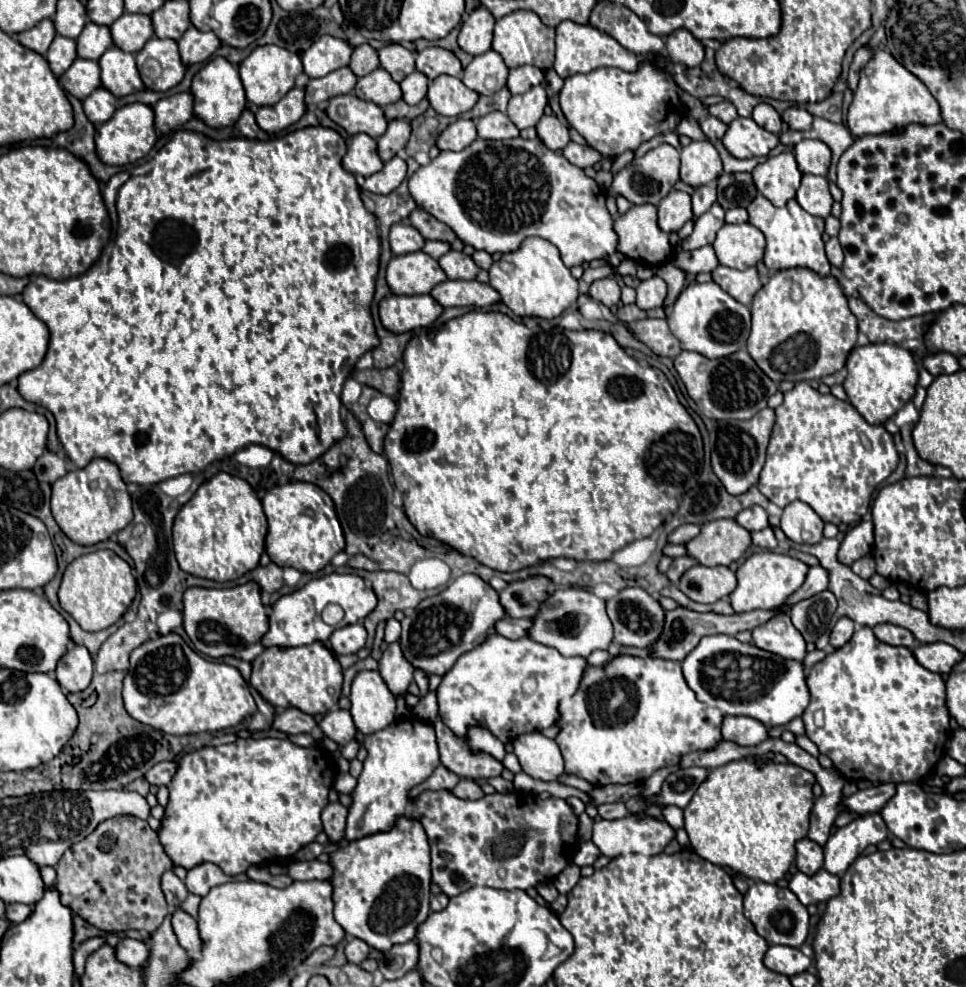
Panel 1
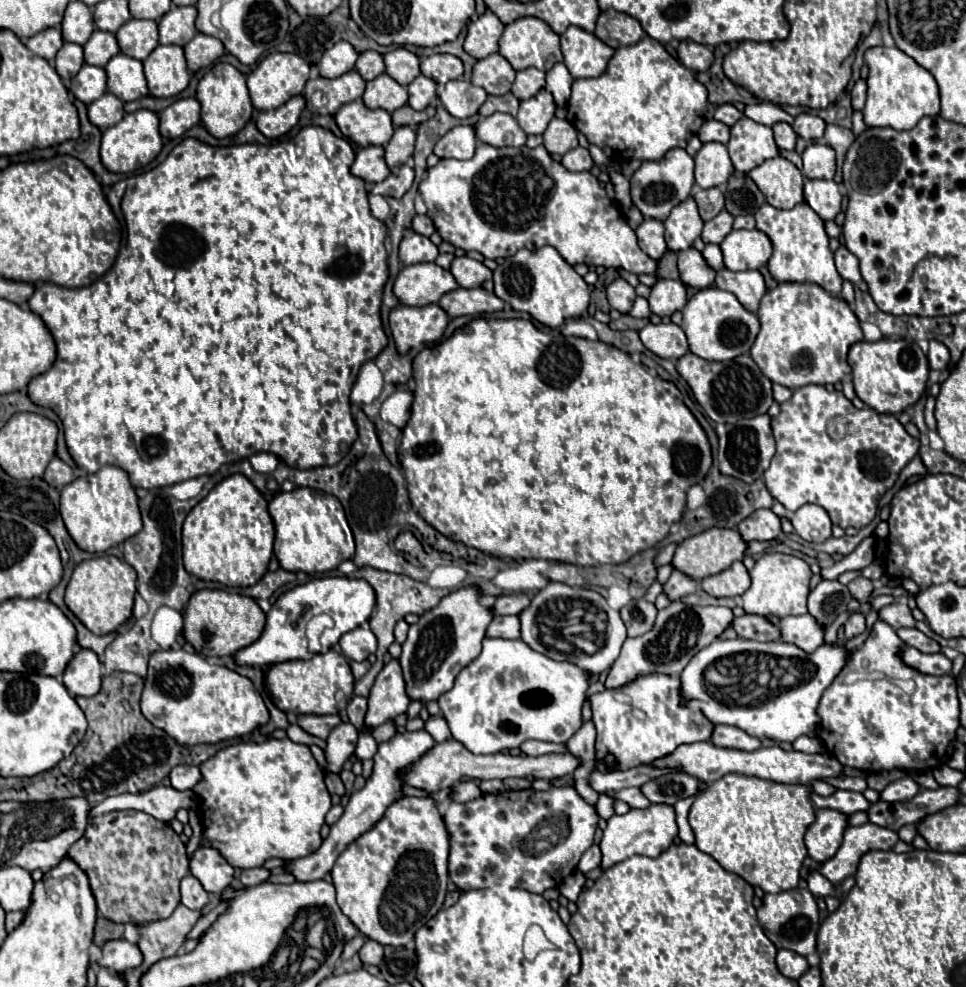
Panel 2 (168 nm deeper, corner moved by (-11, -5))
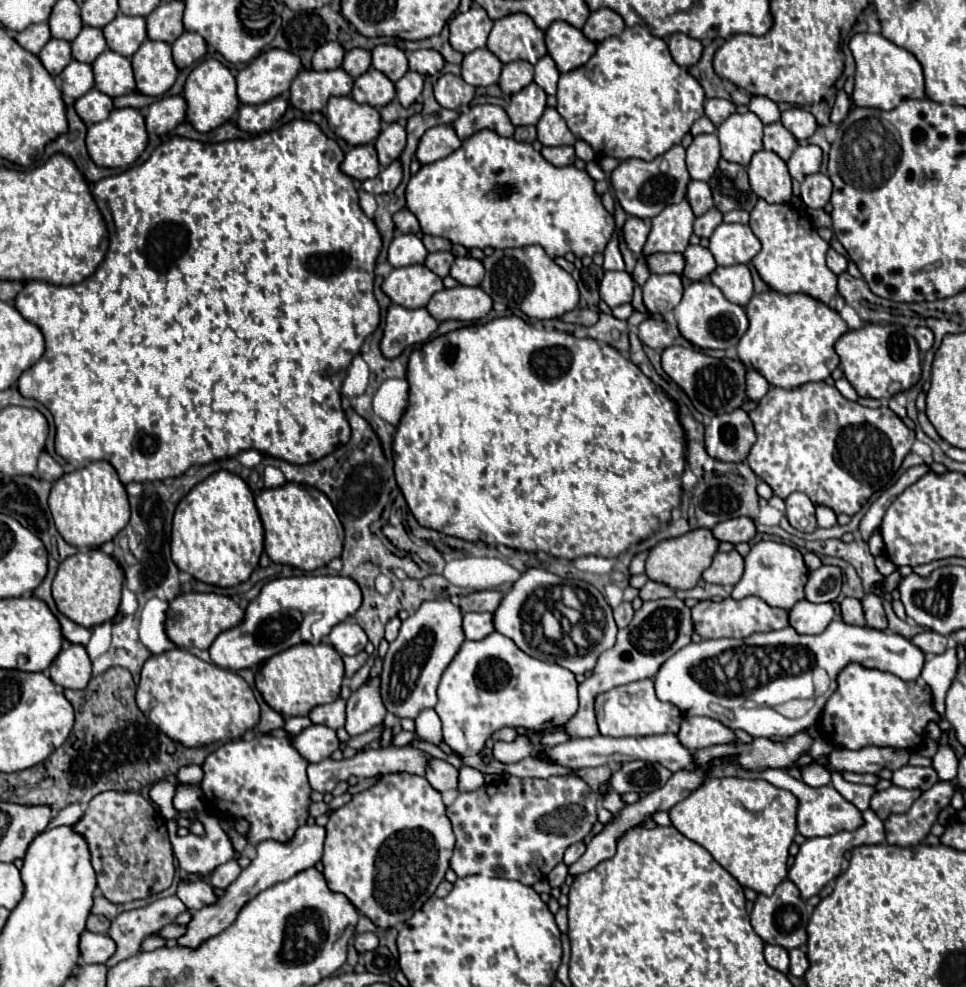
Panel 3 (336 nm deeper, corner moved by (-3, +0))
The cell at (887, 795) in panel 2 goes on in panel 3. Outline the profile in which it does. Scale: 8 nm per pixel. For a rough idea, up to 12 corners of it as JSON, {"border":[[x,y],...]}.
{"border":[[904,765],[892,785],[928,791],[938,777],[932,767]]}

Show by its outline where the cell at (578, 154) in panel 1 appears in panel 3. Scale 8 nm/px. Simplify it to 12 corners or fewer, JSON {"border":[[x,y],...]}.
{"border":[[544,147],[542,155],[556,167],[574,165],[574,147]]}

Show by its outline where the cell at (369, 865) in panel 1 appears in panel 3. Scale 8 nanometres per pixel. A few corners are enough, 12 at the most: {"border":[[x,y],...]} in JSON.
{"border":[[418,775],[330,815],[324,877],[378,929],[408,921],[454,849]]}

